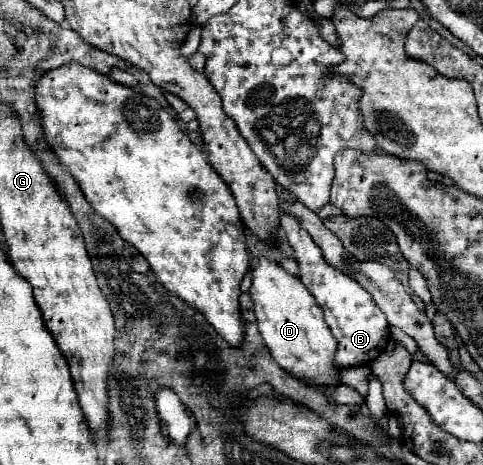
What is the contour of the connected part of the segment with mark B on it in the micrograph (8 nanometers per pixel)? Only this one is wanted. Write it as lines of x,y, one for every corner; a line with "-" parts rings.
287,212
281,214
281,228
285,230
285,238
289,246
297,254
297,264
301,270
301,282
305,288
317,296
317,304
325,314
325,322
331,328
333,336
339,342
339,348
335,352
335,364
339,368
351,368
351,366
367,366
373,362
379,352
385,350
389,342
389,324
379,306
373,302
371,294
361,288
355,280
351,280
347,274
337,272
329,264
323,262
323,256
317,248
317,244
307,236
307,230
301,228
299,220
295,216
289,216

